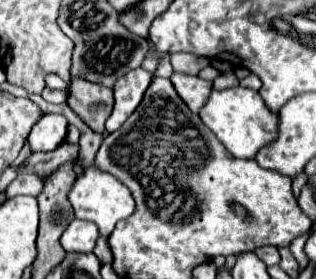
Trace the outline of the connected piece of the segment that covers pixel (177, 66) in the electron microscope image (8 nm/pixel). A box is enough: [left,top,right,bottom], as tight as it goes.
[171,54,209,74]

